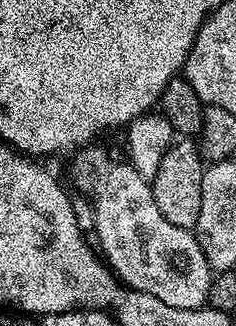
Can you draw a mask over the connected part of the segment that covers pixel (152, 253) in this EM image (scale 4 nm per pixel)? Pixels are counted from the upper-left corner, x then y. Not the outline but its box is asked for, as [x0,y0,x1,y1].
[71,148,212,308]

